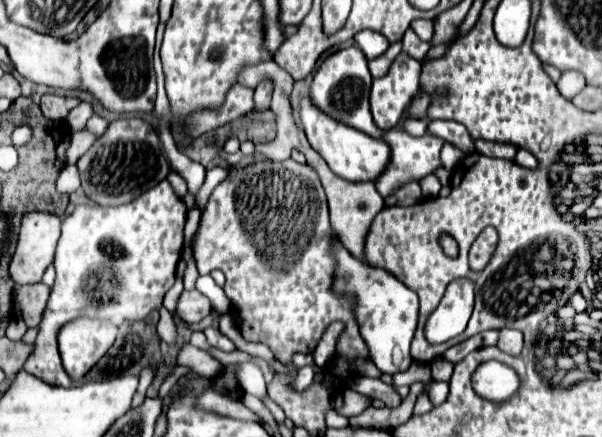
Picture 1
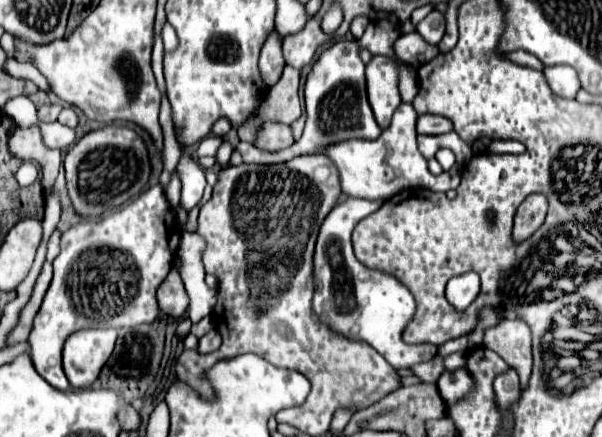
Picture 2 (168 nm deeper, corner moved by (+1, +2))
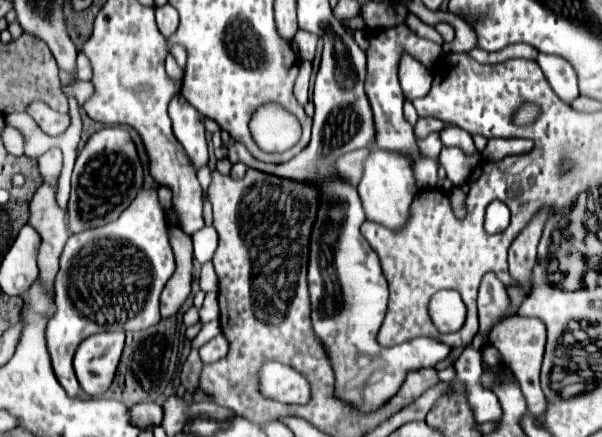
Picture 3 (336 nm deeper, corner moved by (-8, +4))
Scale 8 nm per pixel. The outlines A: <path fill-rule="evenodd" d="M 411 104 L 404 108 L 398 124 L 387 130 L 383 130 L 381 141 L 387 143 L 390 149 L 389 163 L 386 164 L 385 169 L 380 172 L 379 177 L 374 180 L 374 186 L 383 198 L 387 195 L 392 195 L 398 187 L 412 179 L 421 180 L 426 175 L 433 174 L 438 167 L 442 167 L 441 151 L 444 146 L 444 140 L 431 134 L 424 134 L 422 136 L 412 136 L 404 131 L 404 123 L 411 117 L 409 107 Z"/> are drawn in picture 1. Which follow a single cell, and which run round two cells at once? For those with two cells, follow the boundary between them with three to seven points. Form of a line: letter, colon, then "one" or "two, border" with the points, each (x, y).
A: one

